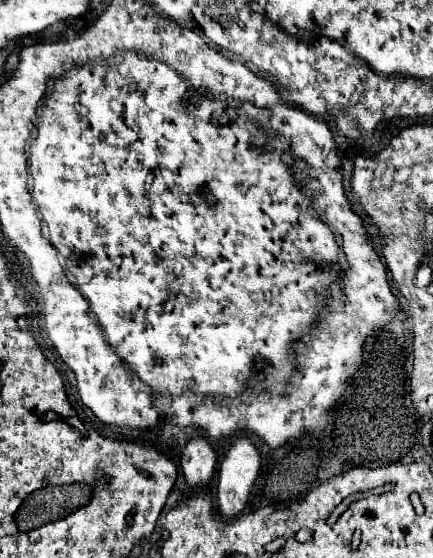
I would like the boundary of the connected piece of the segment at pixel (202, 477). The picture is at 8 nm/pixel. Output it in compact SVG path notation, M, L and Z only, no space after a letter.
M195 437L185 445L185 451L181 455L181 469L183 477L191 487L207 485L215 471L215 451L203 437Z

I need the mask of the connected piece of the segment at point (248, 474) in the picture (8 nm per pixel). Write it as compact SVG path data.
M247 437L233 441L219 467L217 483L217 505L225 519L239 515L251 495L251 487L259 475L261 457L255 445Z

